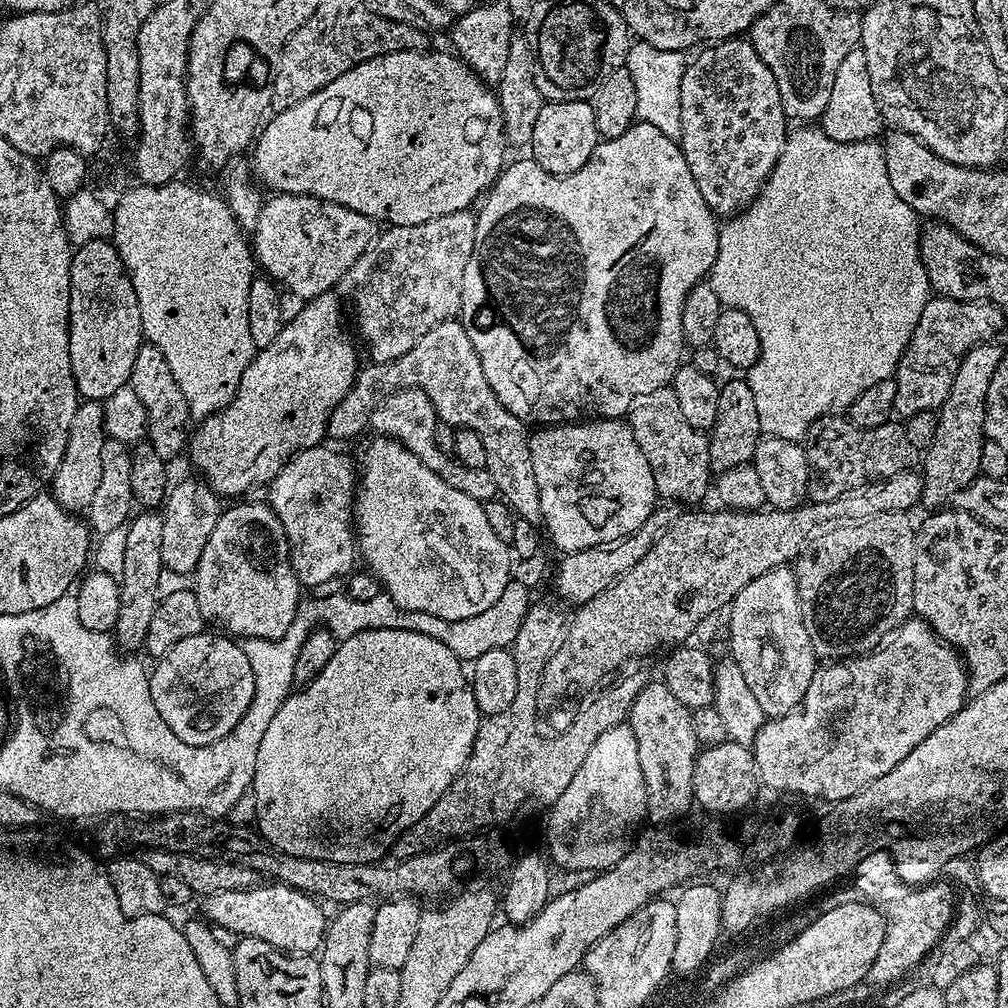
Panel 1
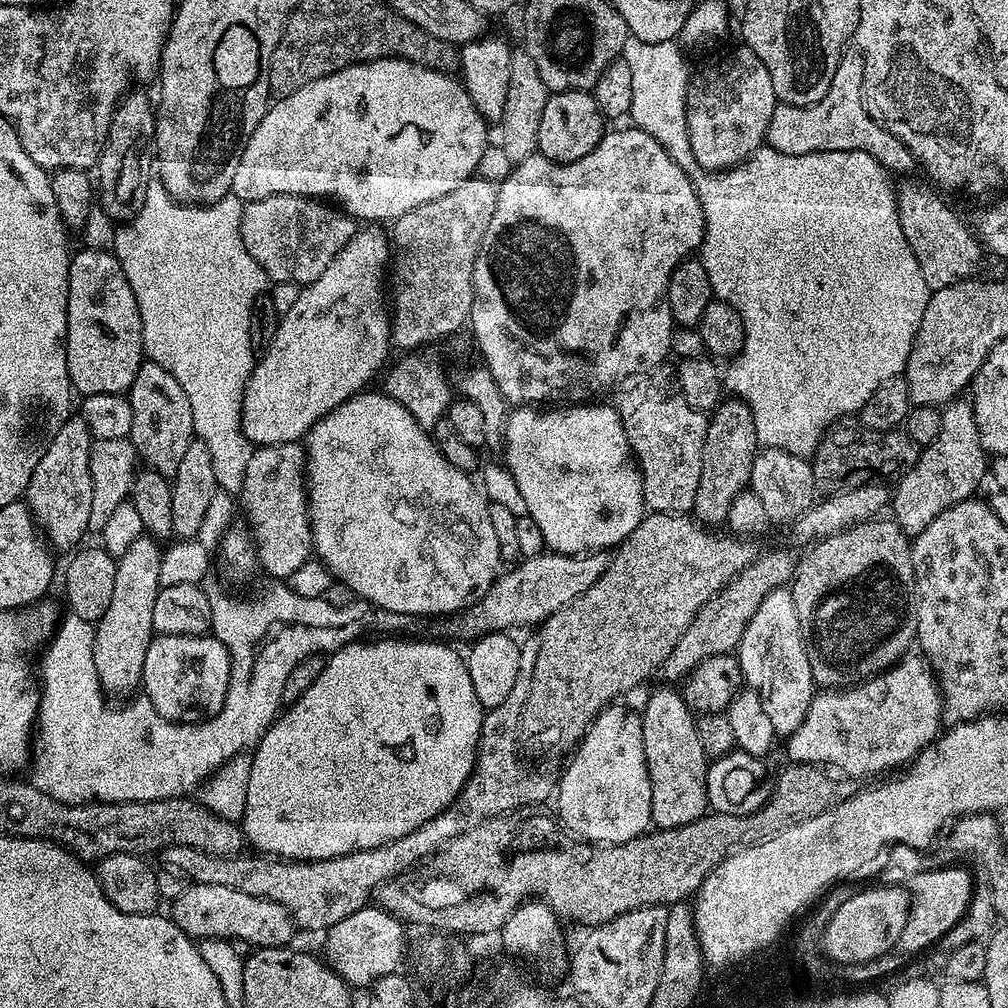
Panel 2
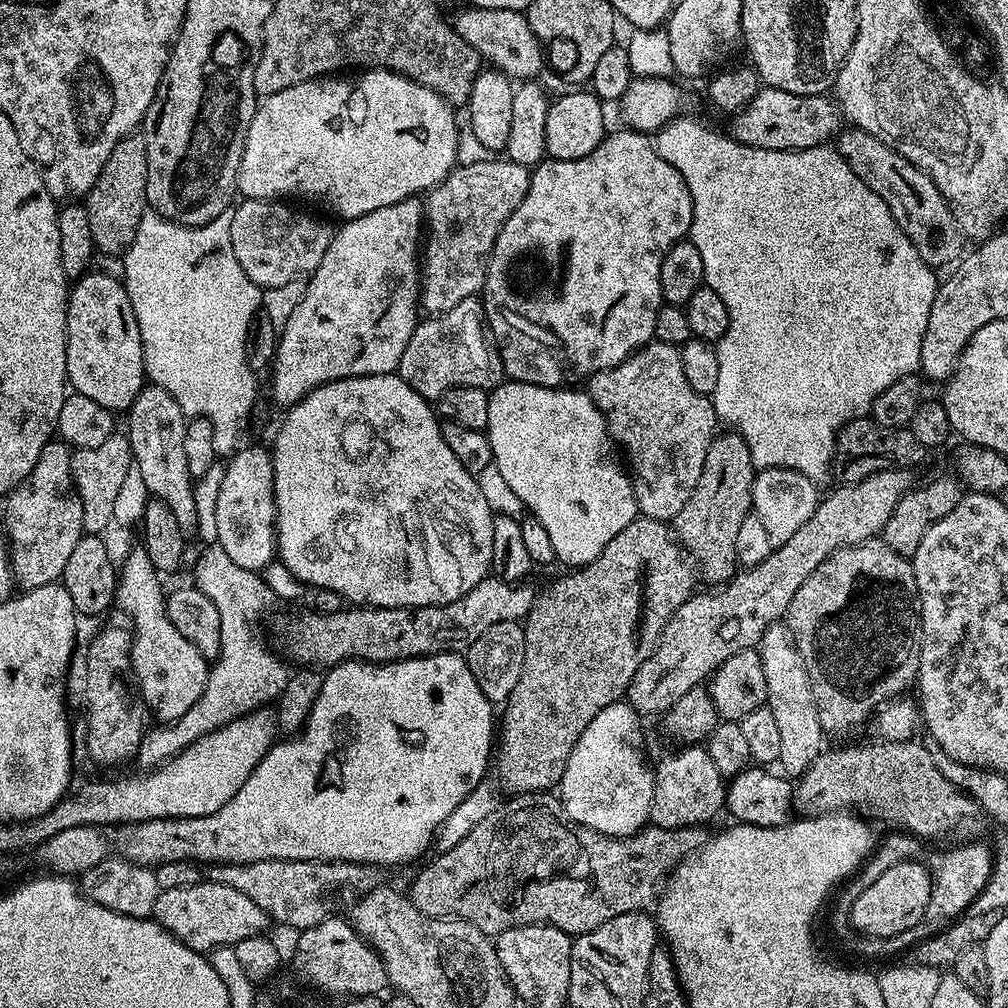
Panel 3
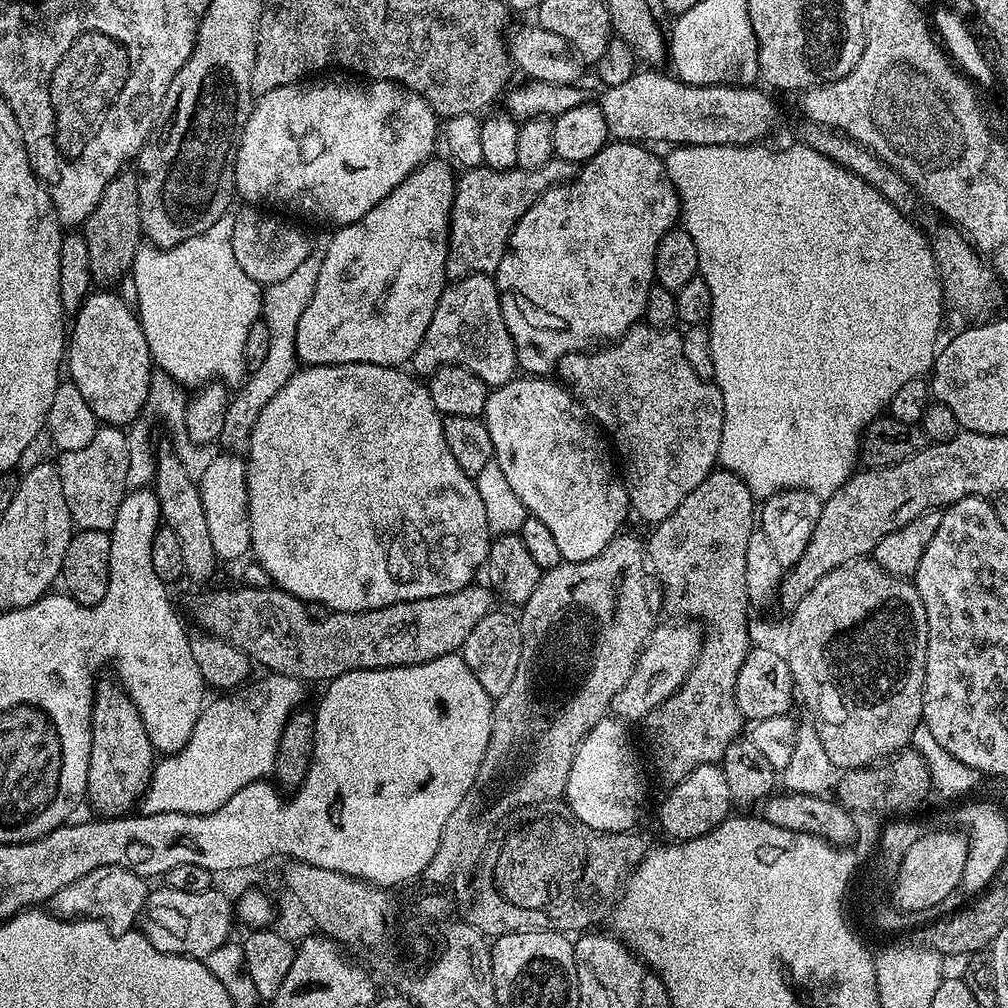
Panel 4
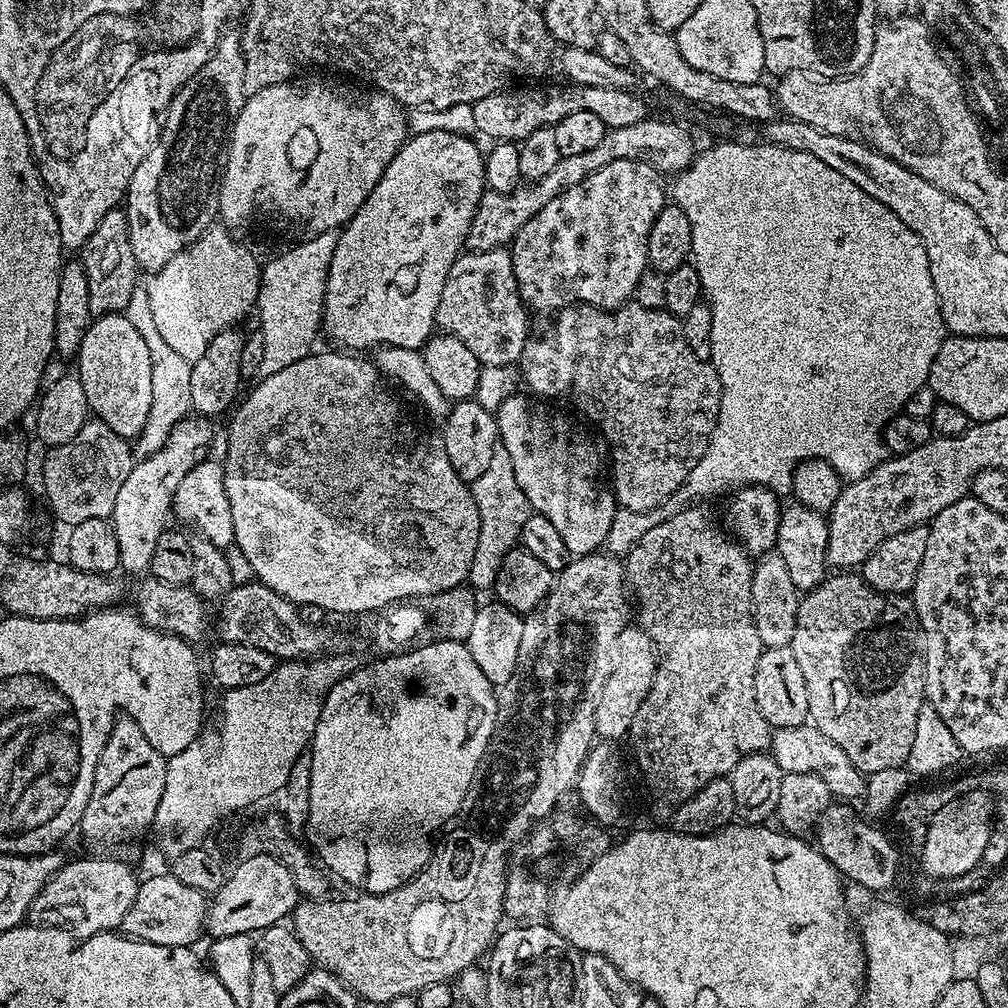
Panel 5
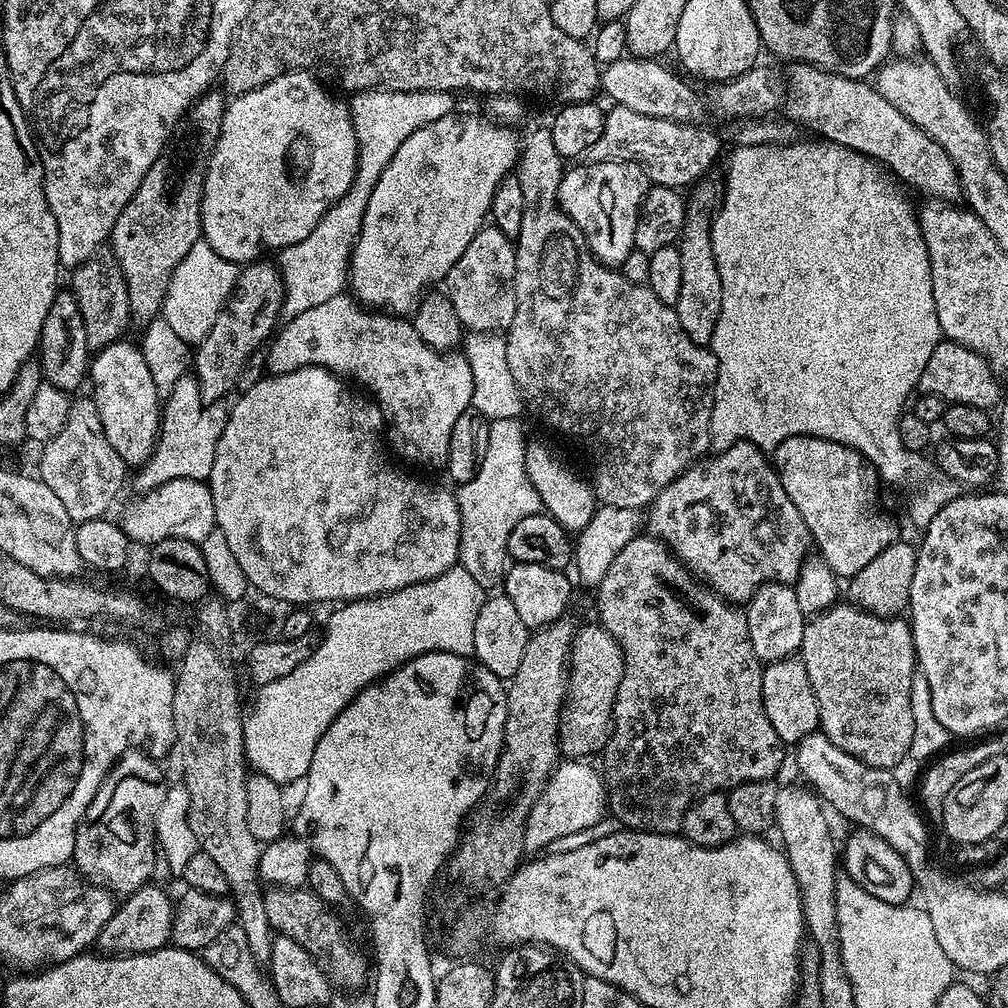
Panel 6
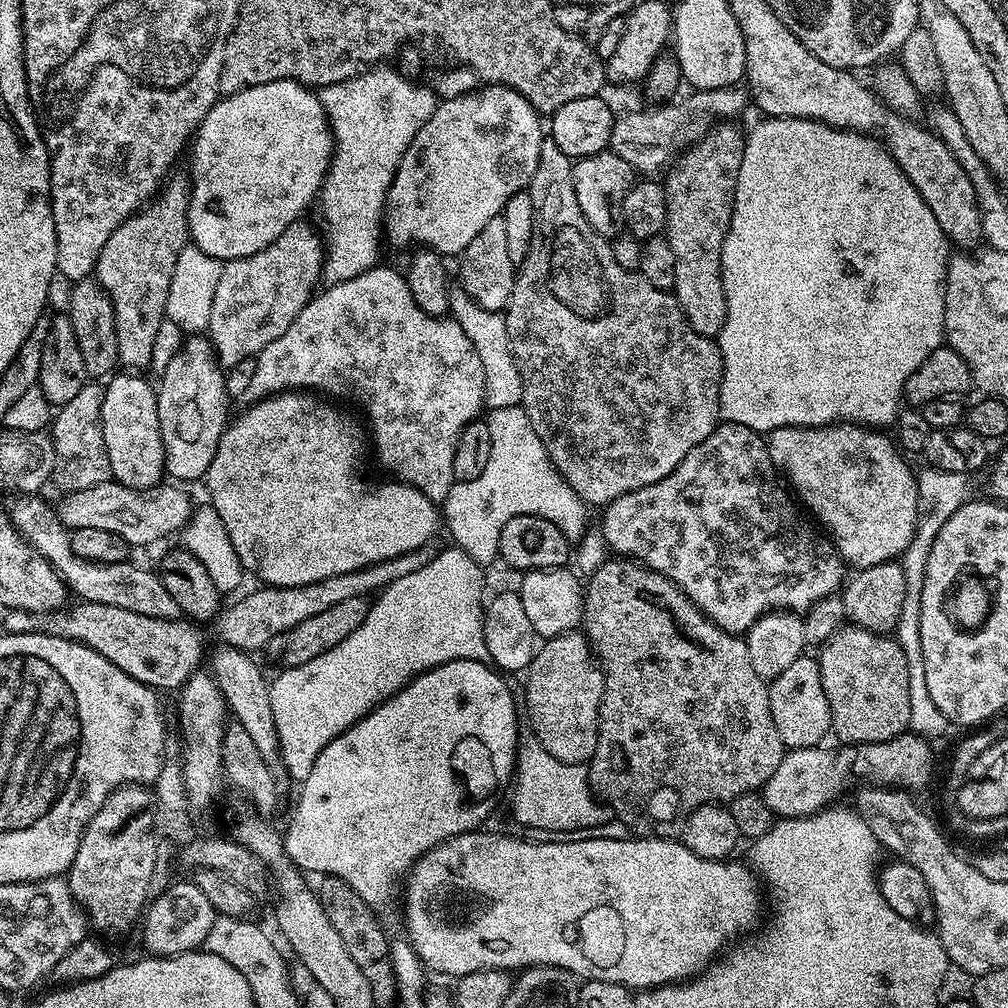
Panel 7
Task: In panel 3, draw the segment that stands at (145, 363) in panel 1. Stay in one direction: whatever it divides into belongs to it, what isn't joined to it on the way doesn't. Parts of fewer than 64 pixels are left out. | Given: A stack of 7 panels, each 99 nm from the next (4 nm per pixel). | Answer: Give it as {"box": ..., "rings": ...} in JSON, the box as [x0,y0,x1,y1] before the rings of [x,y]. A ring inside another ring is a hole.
{"box":[126,382,198,534],"rings":[[[148,382],[140,389],[140,393],[134,398],[130,407],[126,409],[127,416],[126,435],[132,447],[132,459],[142,472],[149,497],[166,502],[166,506],[170,506],[170,511],[174,513],[174,519],[178,522],[178,526],[182,526],[182,530],[186,534],[195,533],[198,515],[195,505],[194,477],[190,474],[190,466],[186,466],[186,426],[188,420],[182,406],[178,406],[178,402],[174,402],[174,398],[170,398],[170,394],[166,390],[162,390],[162,386]]]}

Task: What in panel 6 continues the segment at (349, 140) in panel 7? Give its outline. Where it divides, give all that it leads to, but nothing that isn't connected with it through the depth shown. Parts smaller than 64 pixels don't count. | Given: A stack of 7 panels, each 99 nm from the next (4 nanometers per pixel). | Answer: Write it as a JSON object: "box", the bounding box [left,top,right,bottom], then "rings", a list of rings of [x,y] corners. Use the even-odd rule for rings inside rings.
{"box":[278,92,398,318],"rings":[[[363,92],[351,97],[350,111],[356,141],[360,147],[360,157],[356,160],[356,177],[350,190],[342,199],[336,201],[328,212],[310,230],[310,235],[302,238],[302,242],[279,249],[278,267],[284,283],[285,317],[291,318],[302,314],[302,310],[314,310],[322,302],[330,302],[330,298],[341,295],[348,284],[348,265],[352,263],[352,248],[360,237],[362,218],[366,214],[366,202],[370,202],[370,194],[382,178],[382,170],[394,158],[398,150],[392,140],[372,140],[372,100],[368,100]]]}

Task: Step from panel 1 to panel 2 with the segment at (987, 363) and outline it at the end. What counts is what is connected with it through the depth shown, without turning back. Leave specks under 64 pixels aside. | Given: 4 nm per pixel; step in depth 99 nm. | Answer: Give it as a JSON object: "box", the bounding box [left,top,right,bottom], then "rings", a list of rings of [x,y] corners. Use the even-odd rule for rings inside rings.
{"box":[890,398,990,538],"rings":[[[957,398],[943,405],[940,417],[942,418],[942,430],[938,430],[938,438],[934,442],[923,445],[920,457],[914,462],[912,469],[906,475],[899,477],[895,481],[896,492],[890,496],[890,516],[895,520],[905,536],[915,538],[919,532],[926,530],[942,510],[954,506],[963,500],[971,500],[977,495],[976,487],[980,484],[980,479],[985,479],[990,468],[990,460],[984,451],[976,419],[972,413],[972,405],[967,399]]]}

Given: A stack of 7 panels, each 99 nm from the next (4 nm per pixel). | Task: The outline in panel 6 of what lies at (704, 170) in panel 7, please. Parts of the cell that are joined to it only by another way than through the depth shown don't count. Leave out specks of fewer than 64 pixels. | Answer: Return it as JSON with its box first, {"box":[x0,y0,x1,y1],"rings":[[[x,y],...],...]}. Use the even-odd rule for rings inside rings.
{"box":[674,184,722,346],"rings":[[[703,184],[695,189],[697,192],[687,201],[688,217],[684,223],[684,235],[678,241],[682,254],[682,294],[674,307],[678,322],[682,322],[682,330],[686,330],[694,343],[708,346],[712,343],[718,318],[722,314],[722,278],[718,278],[718,262],[714,262],[712,245],[712,218],[718,204],[718,192],[710,185]]]}

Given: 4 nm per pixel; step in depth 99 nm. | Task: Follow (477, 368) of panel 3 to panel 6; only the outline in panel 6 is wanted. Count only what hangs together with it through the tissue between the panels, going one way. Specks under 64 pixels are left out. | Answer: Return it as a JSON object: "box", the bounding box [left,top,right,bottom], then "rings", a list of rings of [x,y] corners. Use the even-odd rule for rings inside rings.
{"box":[446,226,516,334],"rings":[[[494,226],[481,228],[466,246],[462,258],[450,266],[446,277],[446,294],[458,314],[461,325],[468,332],[481,334],[503,333],[514,322],[516,295],[514,294],[514,270],[516,250],[513,237],[502,234]]]}

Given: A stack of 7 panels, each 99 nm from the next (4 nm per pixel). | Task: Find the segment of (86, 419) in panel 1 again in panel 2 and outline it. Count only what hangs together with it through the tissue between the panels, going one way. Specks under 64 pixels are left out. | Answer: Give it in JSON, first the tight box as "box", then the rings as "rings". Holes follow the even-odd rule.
{"box":[26,415,94,549],"rings":[[[69,415],[68,421],[54,434],[46,454],[38,462],[28,483],[26,503],[32,519],[48,535],[47,543],[56,548],[75,549],[84,532],[89,531],[90,505],[94,503],[94,486],[90,478],[90,454],[94,437],[89,432],[84,417]]]}

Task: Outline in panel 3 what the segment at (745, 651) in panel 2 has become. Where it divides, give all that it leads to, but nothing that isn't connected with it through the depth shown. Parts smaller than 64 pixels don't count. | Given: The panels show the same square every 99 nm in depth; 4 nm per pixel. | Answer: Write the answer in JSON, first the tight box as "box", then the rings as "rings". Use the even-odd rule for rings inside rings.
{"box":[758,623,826,778],"rings":[[[783,623],[772,625],[758,645],[762,670],[766,674],[768,698],[766,707],[774,714],[774,722],[780,731],[779,767],[788,778],[799,778],[804,771],[820,757],[825,747],[826,733],[820,725],[818,710],[814,702],[814,694],[810,686],[810,678],[806,674],[806,666],[792,642],[792,633]]]}

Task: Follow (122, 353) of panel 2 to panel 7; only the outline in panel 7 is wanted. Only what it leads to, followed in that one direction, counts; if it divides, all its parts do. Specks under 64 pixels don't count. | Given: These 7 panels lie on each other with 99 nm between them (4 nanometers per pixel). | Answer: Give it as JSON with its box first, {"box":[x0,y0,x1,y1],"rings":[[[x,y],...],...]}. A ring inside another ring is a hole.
{"box":[102,370,166,490],"rings":[[[124,370],[107,381],[102,398],[102,438],[110,458],[111,479],[127,488],[143,490],[157,487],[165,479],[166,469],[156,388],[140,376]]]}

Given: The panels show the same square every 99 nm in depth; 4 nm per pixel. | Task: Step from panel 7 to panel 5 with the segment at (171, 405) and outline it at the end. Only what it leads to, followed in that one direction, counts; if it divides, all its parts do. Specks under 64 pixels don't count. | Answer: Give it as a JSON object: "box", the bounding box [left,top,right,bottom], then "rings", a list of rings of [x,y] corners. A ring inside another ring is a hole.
{"box":[110,418,212,573],"rings":[[[185,418],[174,425],[160,452],[147,459],[137,459],[132,472],[122,482],[110,523],[120,547],[119,567],[128,572],[147,573],[152,566],[152,555],[158,538],[169,527],[172,499],[186,474],[204,460],[209,459],[208,443],[212,440],[212,428],[207,419]]]}

